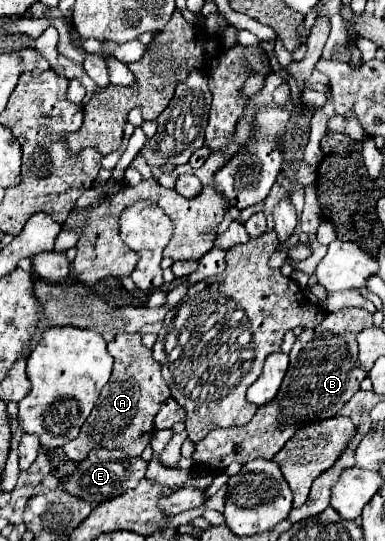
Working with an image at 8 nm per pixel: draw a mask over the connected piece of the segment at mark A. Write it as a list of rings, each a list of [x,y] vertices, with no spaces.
[[[117,334],[107,344],[107,352],[115,358],[111,380],[101,390],[99,402],[81,426],[79,436],[63,446],[65,454],[75,462],[83,460],[93,448],[123,450],[139,456],[143,448],[149,446],[155,434],[155,414],[169,396],[169,388],[161,376],[161,364],[153,358],[153,352],[141,344],[141,334]]]

